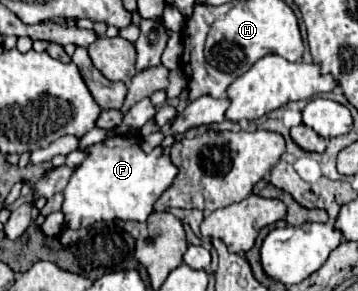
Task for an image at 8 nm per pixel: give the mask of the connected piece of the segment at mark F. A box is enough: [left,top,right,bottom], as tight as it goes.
[65,136,177,230]

